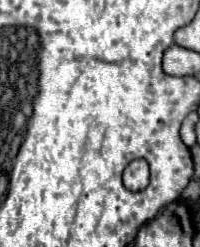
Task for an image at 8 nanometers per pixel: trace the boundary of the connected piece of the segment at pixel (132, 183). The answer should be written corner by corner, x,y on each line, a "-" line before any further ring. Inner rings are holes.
133,160
123,172
123,184
129,190
141,190
141,184
147,184
149,164
145,160

